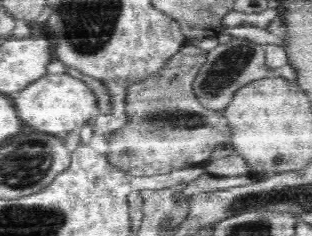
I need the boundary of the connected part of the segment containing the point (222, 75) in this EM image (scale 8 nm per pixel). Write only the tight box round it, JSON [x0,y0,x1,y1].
[192,37,296,112]

